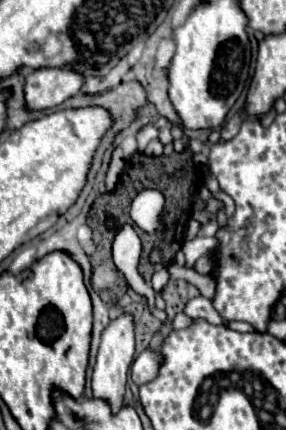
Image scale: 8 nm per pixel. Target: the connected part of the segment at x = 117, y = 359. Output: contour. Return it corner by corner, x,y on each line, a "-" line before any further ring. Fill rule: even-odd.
122,314
106,326
106,330
102,334
94,374
92,374
94,398
108,402
112,406
112,410
120,410
120,406
124,406
124,392
126,392
126,380
128,380
128,370
130,370
132,358
134,358
134,324
132,324
132,316

